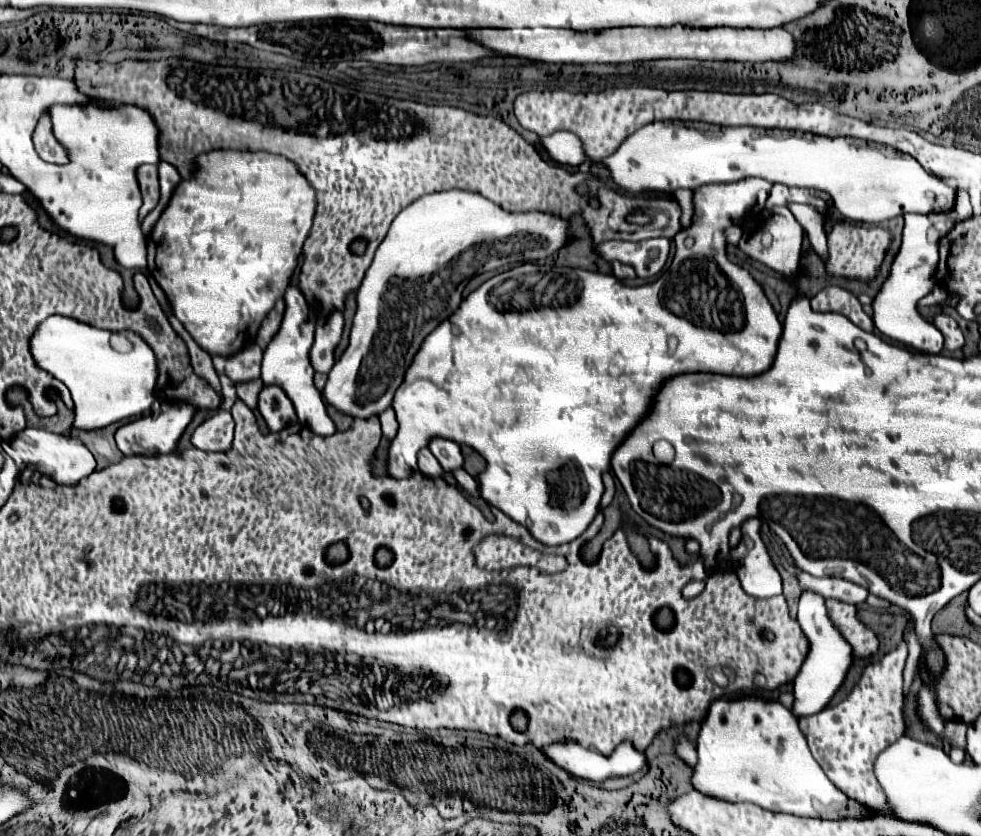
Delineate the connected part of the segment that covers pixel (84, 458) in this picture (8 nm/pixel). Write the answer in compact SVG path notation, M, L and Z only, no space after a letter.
M23 428L13 438L3 440L3 448L17 462L19 468L33 466L61 484L75 484L77 480L89 476L95 470L95 458L79 438L53 434L43 428Z

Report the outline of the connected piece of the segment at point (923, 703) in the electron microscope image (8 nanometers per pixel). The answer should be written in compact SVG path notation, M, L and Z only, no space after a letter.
M923 684L923 688L921 688L921 692L919 692L919 708L917 708L917 712L919 712L919 716L921 716L921 720L939 736L941 732L943 732L943 728L945 728L945 724L947 724L947 720L941 720L941 716L937 714L937 704L935 704L935 696L933 696L933 692L929 690L929 686L925 686Z

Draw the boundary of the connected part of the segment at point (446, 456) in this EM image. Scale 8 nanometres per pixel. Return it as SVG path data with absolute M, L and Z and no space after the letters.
M435 438L435 440L431 440L429 450L435 454L435 458L437 458L437 460L441 462L441 466L445 468L445 472L447 472L445 480L447 480L449 484L455 484L451 472L453 472L453 468L461 468L461 466L463 466L463 454L461 454L459 444L453 442L453 440Z

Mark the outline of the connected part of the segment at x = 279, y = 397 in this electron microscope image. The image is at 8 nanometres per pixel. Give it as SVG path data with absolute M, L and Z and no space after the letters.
M263 386L259 392L257 408L259 408L261 416L265 418L271 432L279 432L281 428L287 426L287 422L289 424L297 422L295 408L293 408L289 396L279 386Z

